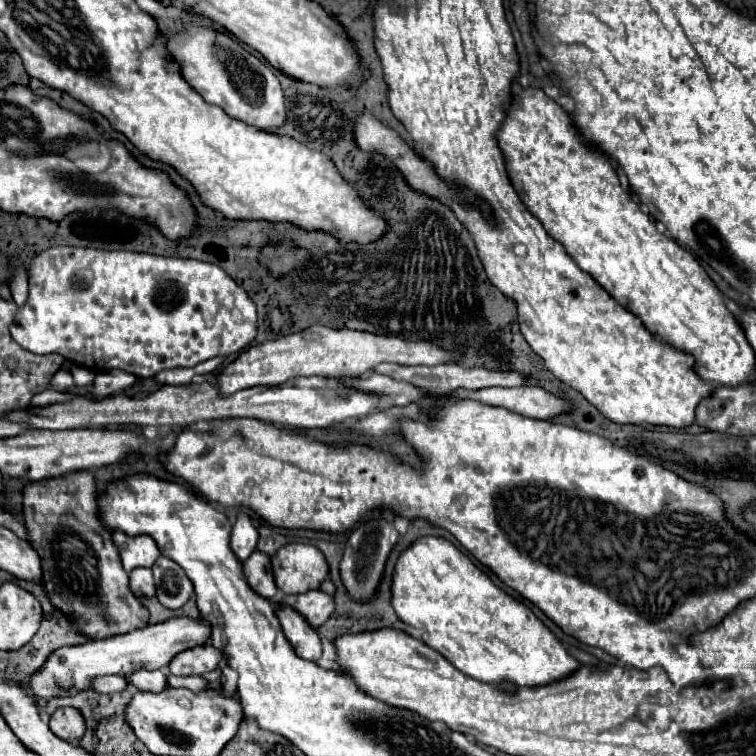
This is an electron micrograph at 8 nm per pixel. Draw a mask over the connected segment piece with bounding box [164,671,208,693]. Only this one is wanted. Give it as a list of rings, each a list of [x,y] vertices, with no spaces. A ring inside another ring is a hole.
[[[164,671],[166,673],[166,681],[168,681],[168,687],[186,687],[190,691],[202,691],[208,687],[208,683],[202,679],[202,677],[176,677],[172,675],[170,671]]]

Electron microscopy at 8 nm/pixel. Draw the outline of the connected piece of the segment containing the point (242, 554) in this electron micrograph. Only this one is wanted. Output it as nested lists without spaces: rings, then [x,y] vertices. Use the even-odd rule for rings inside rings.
[[[240,513],[234,527],[232,527],[232,537],[230,537],[230,547],[236,555],[238,561],[246,561],[248,555],[256,549],[258,543],[258,531],[248,519],[248,515]]]

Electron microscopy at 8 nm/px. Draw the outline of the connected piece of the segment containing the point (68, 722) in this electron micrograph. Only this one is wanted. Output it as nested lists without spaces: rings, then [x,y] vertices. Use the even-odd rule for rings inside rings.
[[[64,707],[64,709],[56,709],[50,715],[50,729],[64,741],[68,743],[78,743],[84,735],[84,719],[82,713],[78,709],[72,707]]]

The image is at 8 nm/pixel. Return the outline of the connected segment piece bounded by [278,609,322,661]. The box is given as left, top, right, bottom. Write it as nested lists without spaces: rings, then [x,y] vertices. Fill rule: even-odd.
[[[278,609],[278,619],[296,655],[306,661],[318,661],[322,655],[322,643],[318,633],[312,627],[306,627],[306,619],[302,619],[302,615],[294,615],[294,611],[282,609]]]

